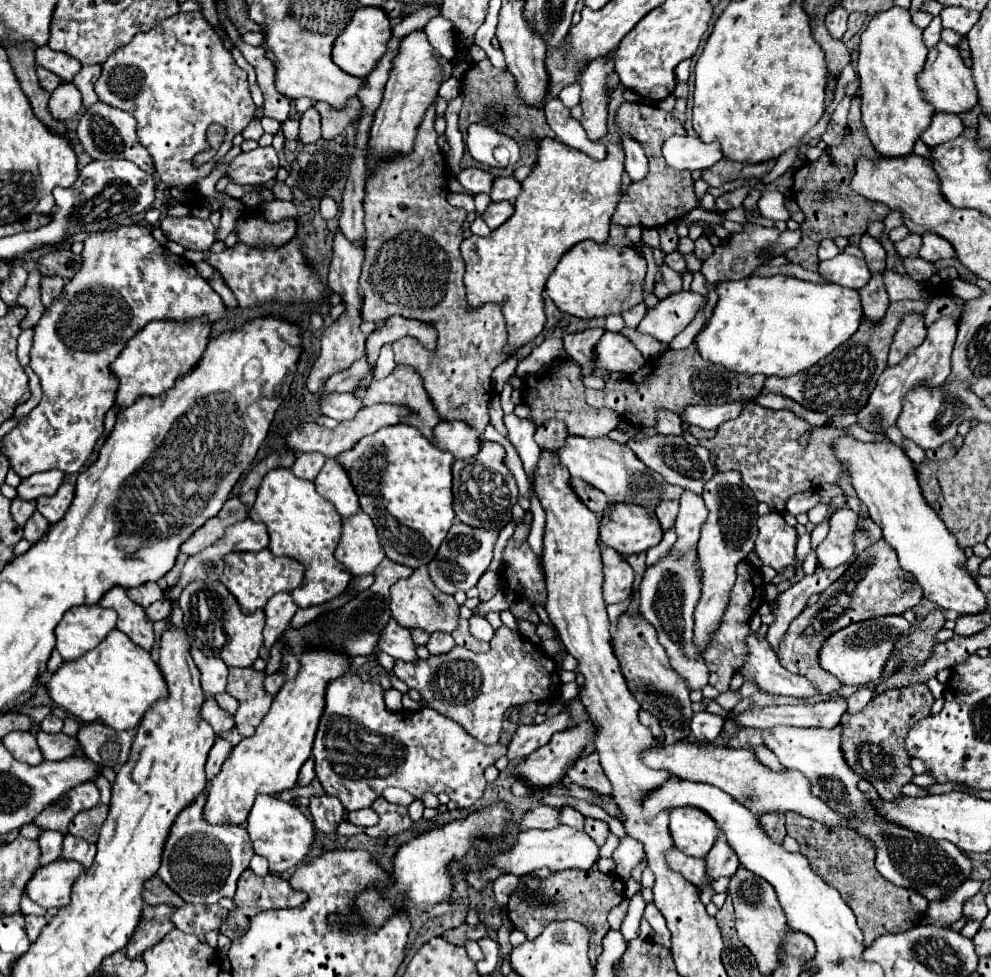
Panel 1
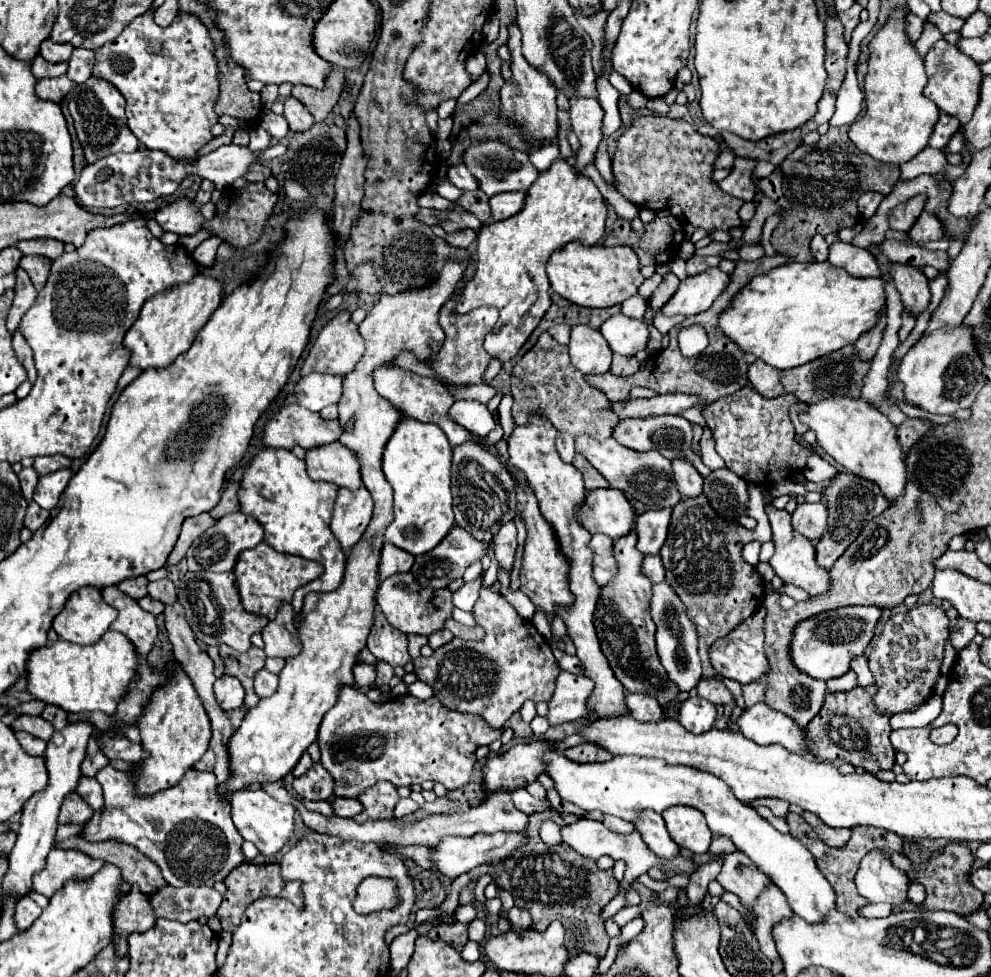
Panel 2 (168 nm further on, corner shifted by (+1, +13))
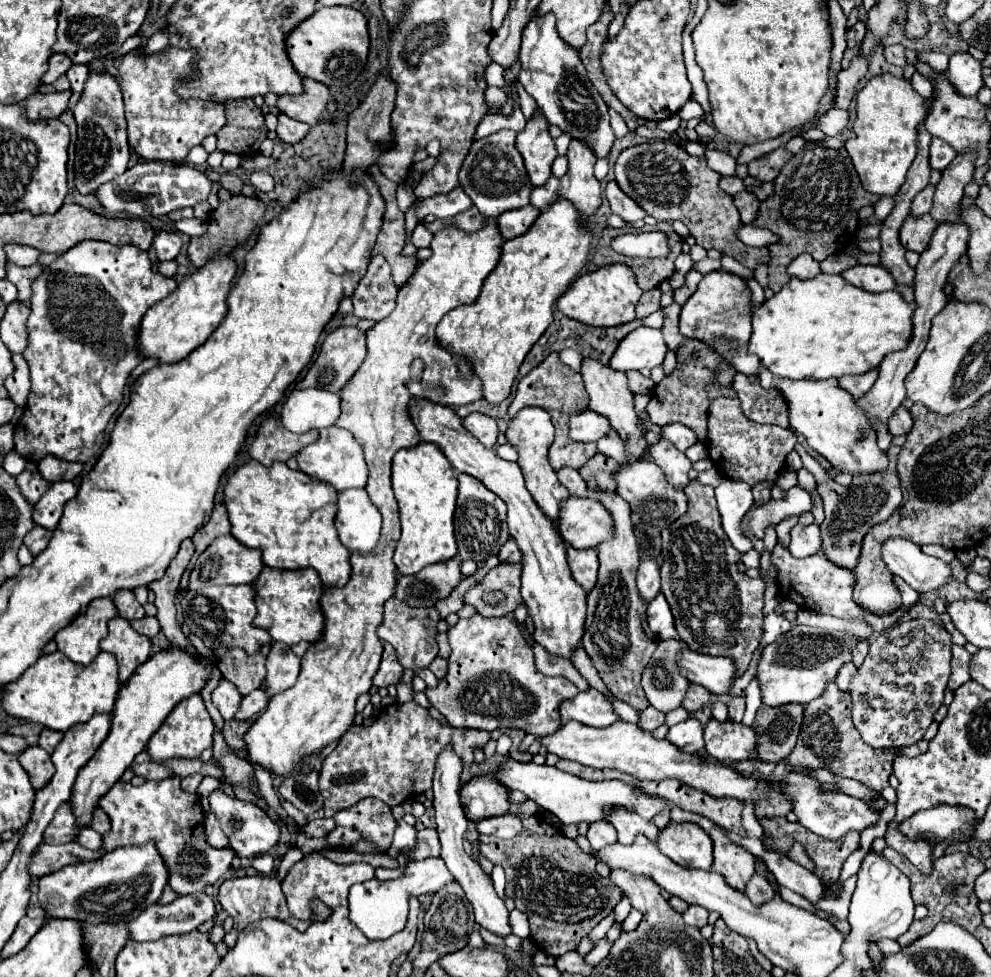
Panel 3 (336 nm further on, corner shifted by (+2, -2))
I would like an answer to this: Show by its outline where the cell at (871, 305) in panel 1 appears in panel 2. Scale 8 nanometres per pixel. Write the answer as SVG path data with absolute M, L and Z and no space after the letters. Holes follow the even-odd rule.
M882 309L882 313L878 313L878 325L874 325L870 333L862 333L862 337L854 343L854 349L860 353L862 359L872 359L876 355L884 329L886 329L886 311Z

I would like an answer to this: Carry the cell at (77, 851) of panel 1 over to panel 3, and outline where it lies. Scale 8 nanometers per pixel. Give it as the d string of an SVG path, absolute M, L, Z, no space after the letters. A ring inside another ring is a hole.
M179 776L161 782L145 782L133 786L131 782L117 782L101 800L99 806L111 818L111 830L103 836L103 850L111 852L119 846L141 846L149 840L161 842L161 854L167 854L169 886L179 894L203 892L207 884L217 882L229 868L235 852L231 848L213 850L203 836L203 812L197 794L183 792Z

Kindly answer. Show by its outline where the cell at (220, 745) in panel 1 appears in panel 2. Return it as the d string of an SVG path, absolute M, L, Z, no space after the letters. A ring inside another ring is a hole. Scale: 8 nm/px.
M208 749L208 751L202 755L202 759L194 765L194 769L198 769L198 771L212 771L212 769L214 769L214 761L216 761L214 751Z

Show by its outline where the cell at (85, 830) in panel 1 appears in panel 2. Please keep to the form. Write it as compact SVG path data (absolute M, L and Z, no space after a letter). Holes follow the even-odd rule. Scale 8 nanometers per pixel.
M70 793L60 809L60 823L78 823L84 825L90 821L90 817L94 815L94 809L90 809L86 805L86 801L82 801L82 797L78 797L78 793Z

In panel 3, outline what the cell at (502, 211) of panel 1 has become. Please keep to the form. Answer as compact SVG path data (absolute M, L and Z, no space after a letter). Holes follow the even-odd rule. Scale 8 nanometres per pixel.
M533 206L517 208L513 212L503 212L497 220L503 238L511 240L511 238L517 238L517 236L525 234L529 230L529 226L533 226L533 222L537 220L539 214L541 214L541 210L533 208Z

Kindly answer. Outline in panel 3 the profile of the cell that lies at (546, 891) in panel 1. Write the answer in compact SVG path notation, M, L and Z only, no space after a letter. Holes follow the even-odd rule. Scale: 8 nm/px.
M541 814L517 816L523 822L523 830L511 840L481 836L481 854L505 868L505 892L515 900L515 908L529 916L531 940L545 954L563 956L577 948L581 938L613 912L623 892L609 878L597 874L593 856L581 852L575 840L565 838Z

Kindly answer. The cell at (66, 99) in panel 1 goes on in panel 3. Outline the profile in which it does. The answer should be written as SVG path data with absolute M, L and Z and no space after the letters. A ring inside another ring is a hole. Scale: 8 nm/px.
M57 92L57 94L33 94L23 102L29 120L43 120L43 118L59 118L69 104L71 92Z

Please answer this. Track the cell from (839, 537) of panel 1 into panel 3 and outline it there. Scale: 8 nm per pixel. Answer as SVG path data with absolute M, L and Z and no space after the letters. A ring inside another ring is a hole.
M797 524L795 528L791 528L789 552L795 558L807 558L811 554L817 554L819 548L821 548L821 534L815 524L811 524L811 526Z

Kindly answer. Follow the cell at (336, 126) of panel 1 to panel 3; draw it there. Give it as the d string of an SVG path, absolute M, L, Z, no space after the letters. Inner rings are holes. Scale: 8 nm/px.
M303 78L301 96L283 94L277 98L277 108L279 108L279 112L291 116L293 120L315 126L319 122L321 112L327 106L327 102L329 102L329 88L325 84L319 84L317 80Z

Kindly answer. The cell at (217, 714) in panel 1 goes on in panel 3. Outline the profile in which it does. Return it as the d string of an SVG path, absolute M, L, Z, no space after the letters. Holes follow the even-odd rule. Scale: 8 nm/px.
M221 678L217 688L211 692L213 698L213 706L221 712L223 720L231 720L235 716L235 712L239 710L239 702L241 702L241 694L235 688L235 684L231 684L229 680Z

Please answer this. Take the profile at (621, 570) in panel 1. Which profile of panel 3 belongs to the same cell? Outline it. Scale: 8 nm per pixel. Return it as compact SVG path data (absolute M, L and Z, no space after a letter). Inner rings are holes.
M567 546L567 562L569 562L569 568L571 568L573 580L585 592L589 592L597 582L597 568L599 568L597 550L595 548L577 550L577 548Z

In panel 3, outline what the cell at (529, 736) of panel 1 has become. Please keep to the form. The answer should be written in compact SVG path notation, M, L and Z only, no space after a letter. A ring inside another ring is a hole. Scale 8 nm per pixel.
M591 688L587 692L579 692L575 698L561 704L561 724L569 720L577 720L593 728L605 728L617 722L619 716L615 714L611 702L601 692Z

